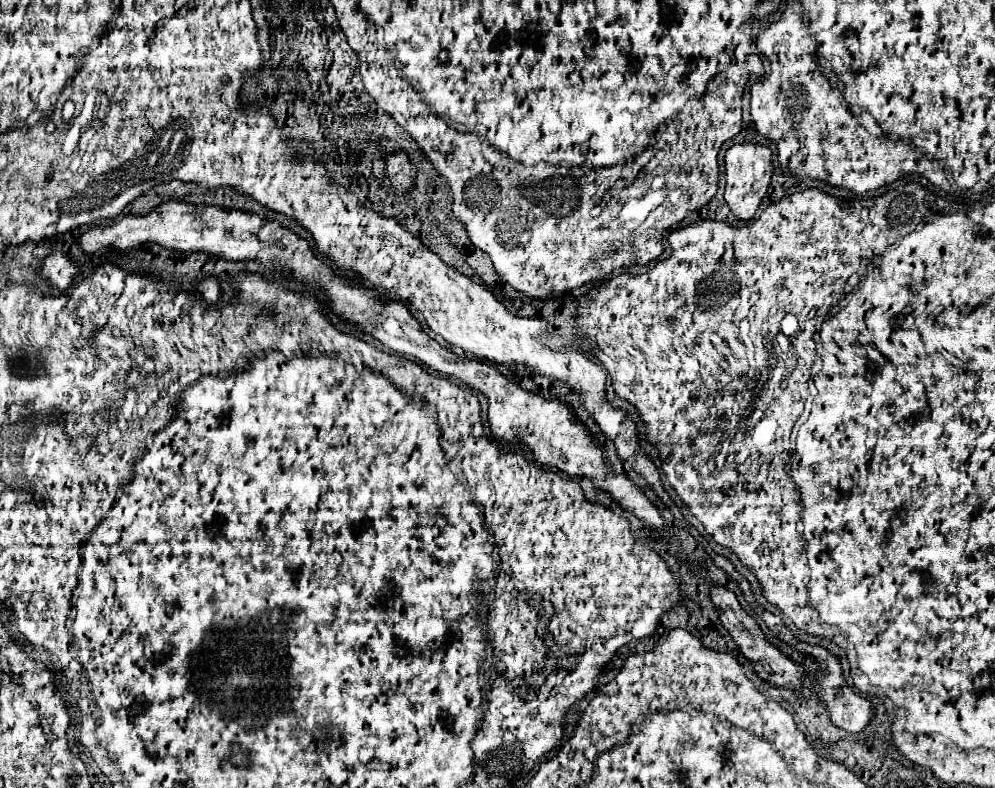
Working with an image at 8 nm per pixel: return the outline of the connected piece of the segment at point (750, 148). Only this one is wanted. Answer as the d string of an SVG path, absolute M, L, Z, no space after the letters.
M737 143L733 147L727 149L725 153L725 201L731 207L731 213L737 219L751 219L755 215L755 211L761 205L761 199L767 193L771 175L773 175L773 153L767 145L759 145L759 143Z

